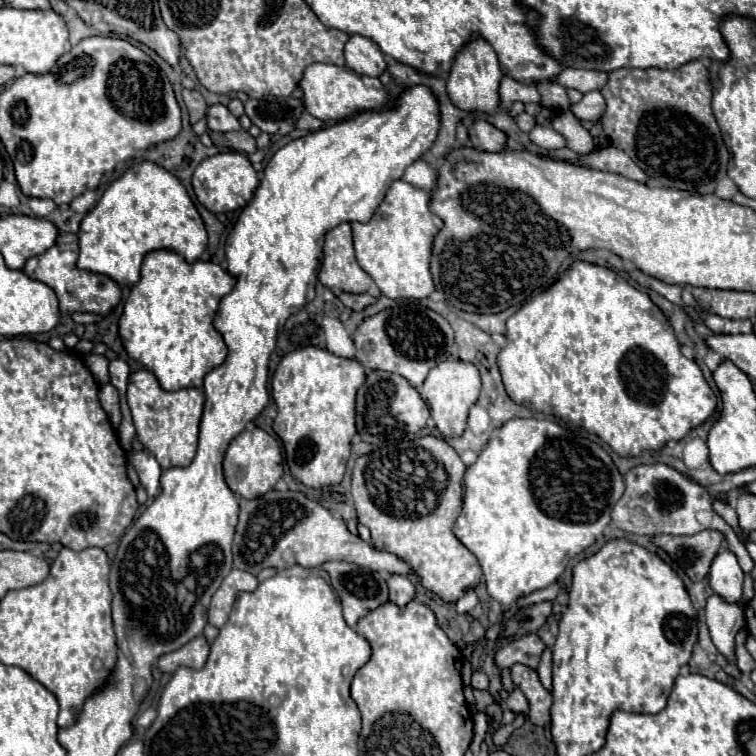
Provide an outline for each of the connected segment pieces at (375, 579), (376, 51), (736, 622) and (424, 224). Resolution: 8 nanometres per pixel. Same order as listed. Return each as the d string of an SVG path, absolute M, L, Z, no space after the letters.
M329 561L323 565L323 569L327 571L331 587L341 599L343 617L349 627L355 627L363 615L389 601L383 573L357 567L355 563L347 561Z
M363 35L349 37L349 41L345 43L345 61L349 69L371 77L379 77L387 67L377 43Z
M713 593L707 601L705 617L707 617L707 627L715 647L729 661L733 661L733 639L735 639L735 633L745 625L743 605L729 603L723 597Z
M397 179L391 183L391 189L387 191L383 203L377 207L373 217L367 223L353 221L351 227L353 227L357 261L371 275L371 279L385 297L391 299L429 297L429 293L435 289L429 271L431 245L443 223L437 215L429 211L427 191Z

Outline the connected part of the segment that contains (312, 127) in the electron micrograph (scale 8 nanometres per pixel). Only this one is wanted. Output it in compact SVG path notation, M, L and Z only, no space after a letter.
M303 113L297 121L295 121L295 129L307 129L307 131L317 131L317 129L321 129L323 127L323 123L319 121L319 119L315 119L315 117L311 117L309 113Z

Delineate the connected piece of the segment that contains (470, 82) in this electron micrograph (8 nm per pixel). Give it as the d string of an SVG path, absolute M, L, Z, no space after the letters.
M475 35L459 49L459 53L453 59L453 67L447 77L447 93L451 101L461 109L467 109L467 111L479 109L479 111L495 113L499 111L497 87L499 87L501 77L503 77L503 71L501 71L495 49L483 37Z

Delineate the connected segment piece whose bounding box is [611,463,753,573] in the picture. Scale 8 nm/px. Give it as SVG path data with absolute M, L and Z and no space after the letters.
M653 463L653 465L637 465L625 475L625 493L613 507L613 521L619 529L627 533L637 535L695 535L705 529L719 529L725 531L729 547L733 547L733 553L739 559L739 565L743 573L751 573L753 559L749 557L745 545L735 537L733 529L715 513L713 509L713 495L699 483L695 483L691 477L675 471L673 467L665 463Z

